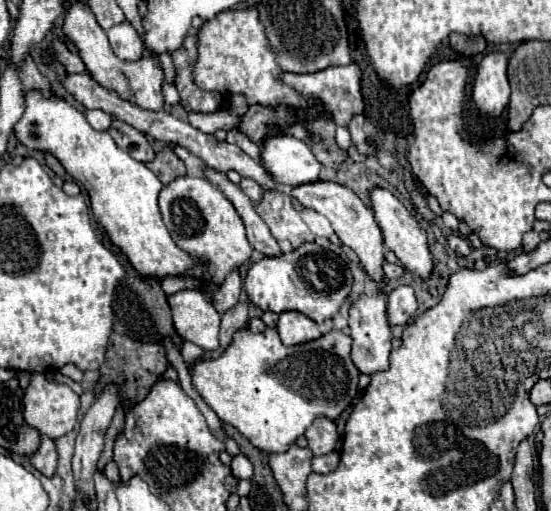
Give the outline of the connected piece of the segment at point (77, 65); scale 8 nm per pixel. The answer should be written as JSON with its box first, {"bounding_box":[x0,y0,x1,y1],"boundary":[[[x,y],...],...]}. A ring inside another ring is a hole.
{"bounding_box":[54,42,86,74],"boundary":[[[54,42],[54,50],[56,50],[56,54],[58,54],[58,60],[66,66],[66,72],[68,72],[68,74],[76,74],[76,72],[82,74],[82,72],[86,72],[86,66],[84,66],[82,58],[80,58],[78,54],[68,52],[66,44]]]}

